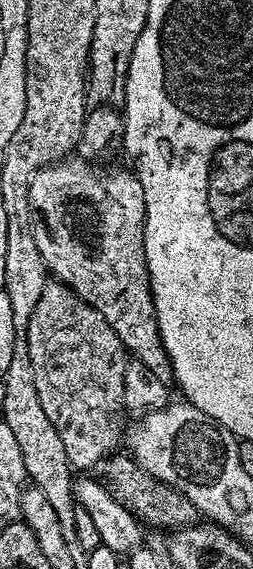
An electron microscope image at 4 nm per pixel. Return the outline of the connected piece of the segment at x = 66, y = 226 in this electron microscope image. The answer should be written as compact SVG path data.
M67 157L61 159L59 163L49 163L46 167L40 168L32 177L32 183L28 189L28 201L30 202L30 225L34 232L36 249L40 249L40 257L44 257L44 265L46 266L47 272L49 272L57 282L65 283L67 287L72 288L85 303L92 305L92 309L99 311L104 317L104 321L108 321L108 325L112 325L116 337L120 337L120 341L133 358L140 360L144 365L148 365L148 369L152 369L152 373L156 373L156 377L160 377L160 381L164 381L167 385L173 384L174 366L170 364L170 358L162 344L160 329L158 328L158 322L154 316L154 298L150 292L150 274L148 273L146 254L144 253L144 221L146 220L144 189L140 185L140 181L133 170L126 169L126 171L114 171L111 175L101 175L101 173L90 164L93 162L91 162L89 158L78 158L79 157Z

